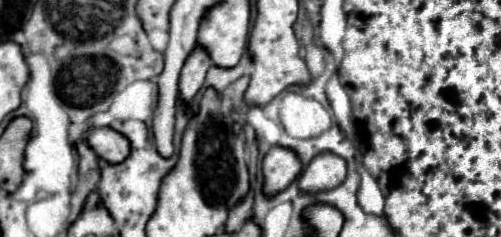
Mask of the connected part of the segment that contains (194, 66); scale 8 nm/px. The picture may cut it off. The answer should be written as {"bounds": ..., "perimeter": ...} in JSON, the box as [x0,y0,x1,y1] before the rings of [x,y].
{"bounds":[179,44,211,102],"perimeter":[[[199,44],[193,48],[193,54],[189,54],[189,58],[185,60],[185,66],[181,70],[181,82],[179,82],[179,96],[189,102],[197,90],[203,86],[205,82],[205,74],[211,66],[211,58],[207,54],[205,48],[201,48]]]}

